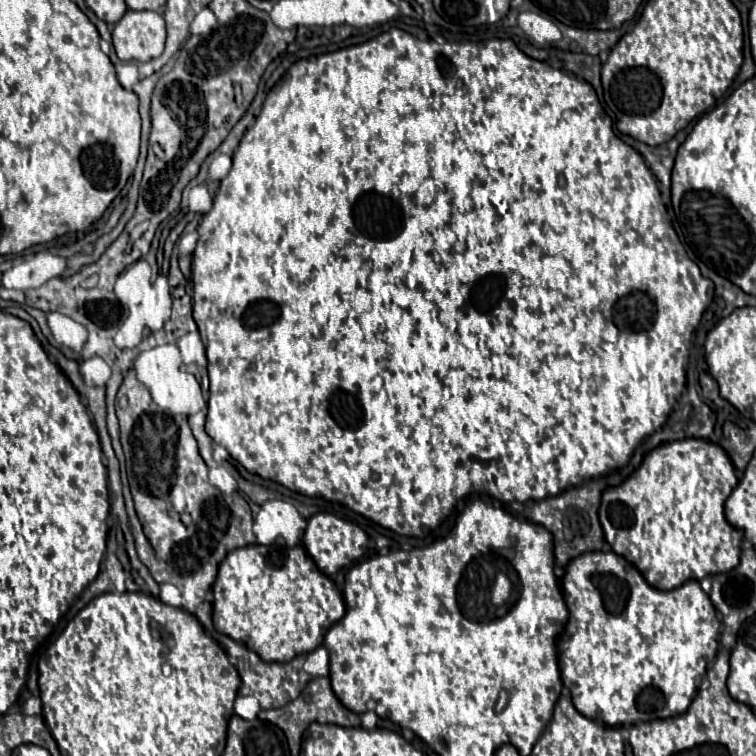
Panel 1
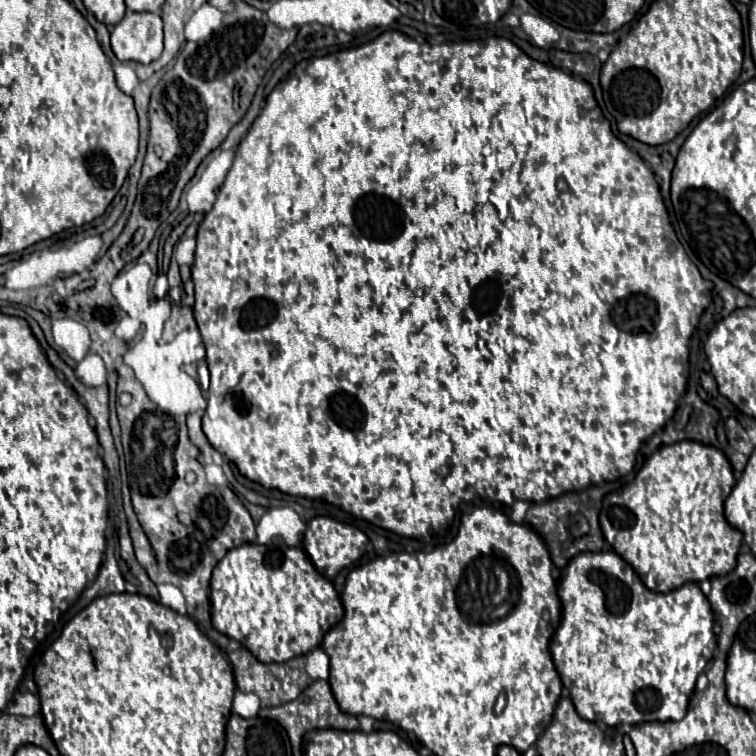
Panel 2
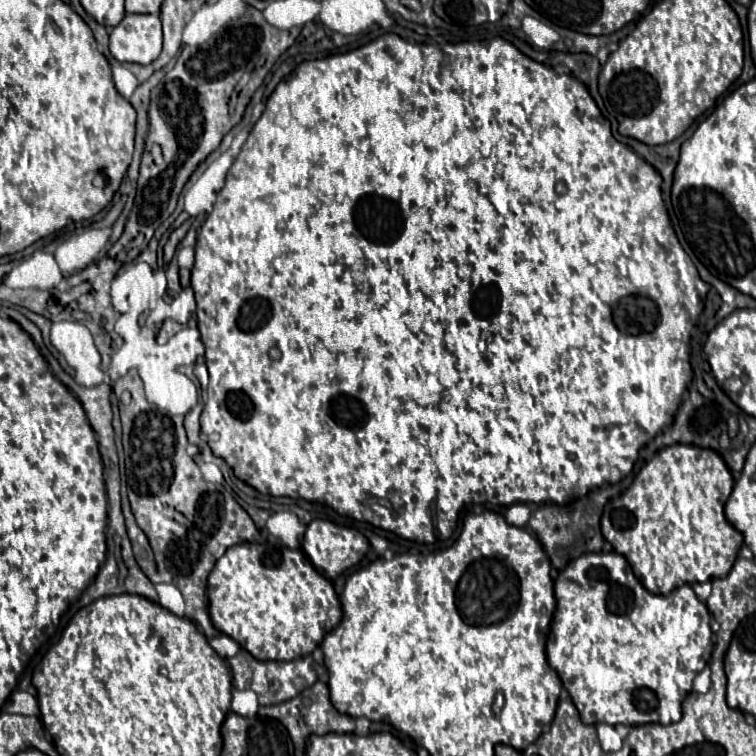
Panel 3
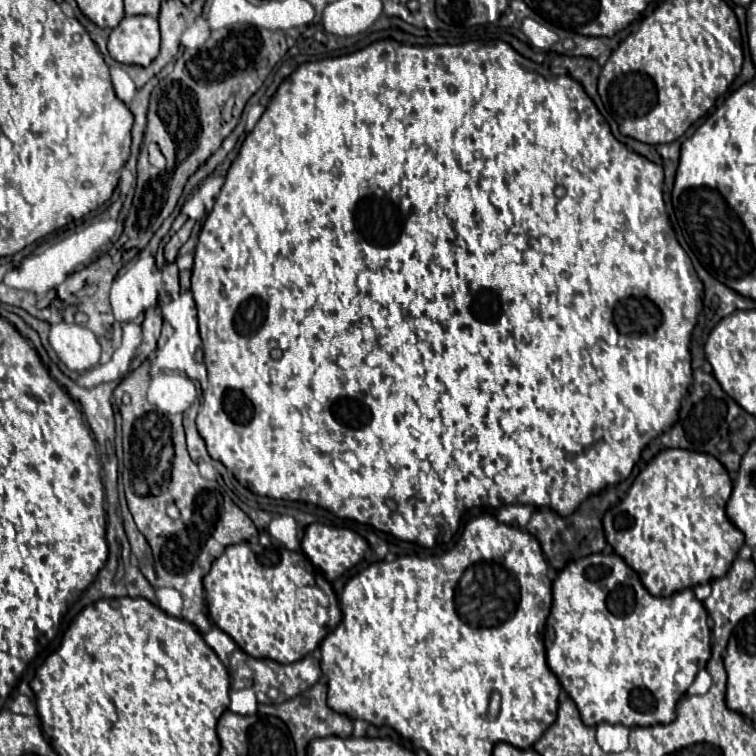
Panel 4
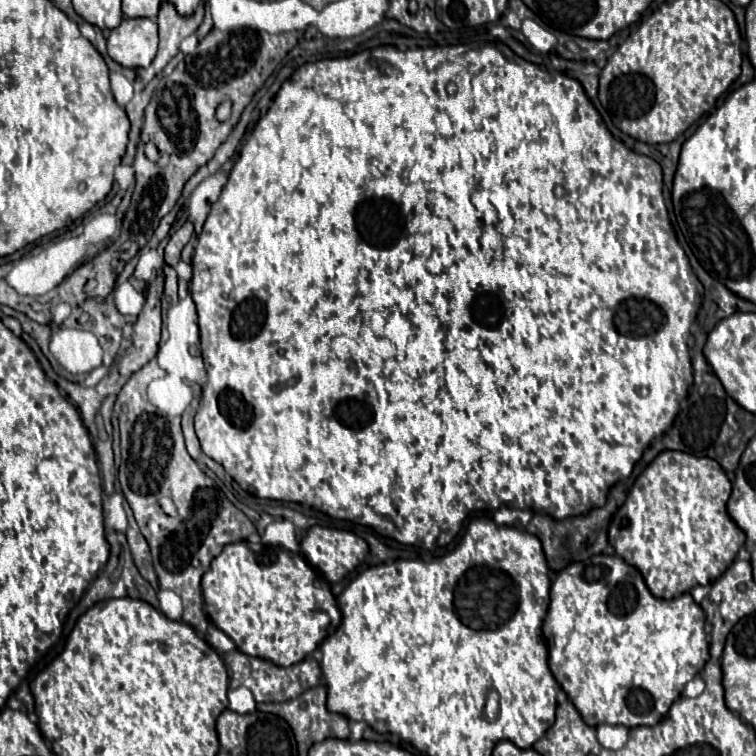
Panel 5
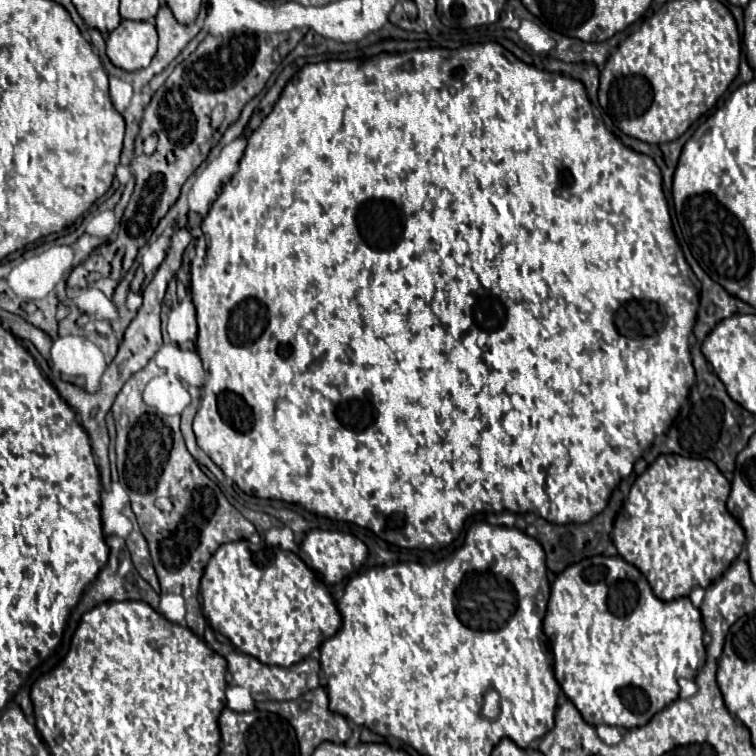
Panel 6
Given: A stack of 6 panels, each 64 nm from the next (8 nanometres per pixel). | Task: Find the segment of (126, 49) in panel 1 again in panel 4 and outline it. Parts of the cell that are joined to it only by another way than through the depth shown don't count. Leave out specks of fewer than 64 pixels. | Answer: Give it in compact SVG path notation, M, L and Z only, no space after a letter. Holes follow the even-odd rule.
M124 16L110 32L108 52L122 64L148 66L160 50L160 26L152 16Z

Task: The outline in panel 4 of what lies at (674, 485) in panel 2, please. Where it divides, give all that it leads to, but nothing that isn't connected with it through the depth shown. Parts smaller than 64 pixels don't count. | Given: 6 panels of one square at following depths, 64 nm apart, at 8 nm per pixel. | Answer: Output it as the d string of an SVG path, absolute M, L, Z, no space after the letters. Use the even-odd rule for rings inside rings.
M664 448L636 476L628 494L612 506L602 520L608 544L624 562L636 570L646 590L654 596L670 596L682 588L708 584L726 576L730 564L744 544L744 534L726 518L724 506L732 492L732 480L726 468L714 456L704 452L688 452L682 448Z

